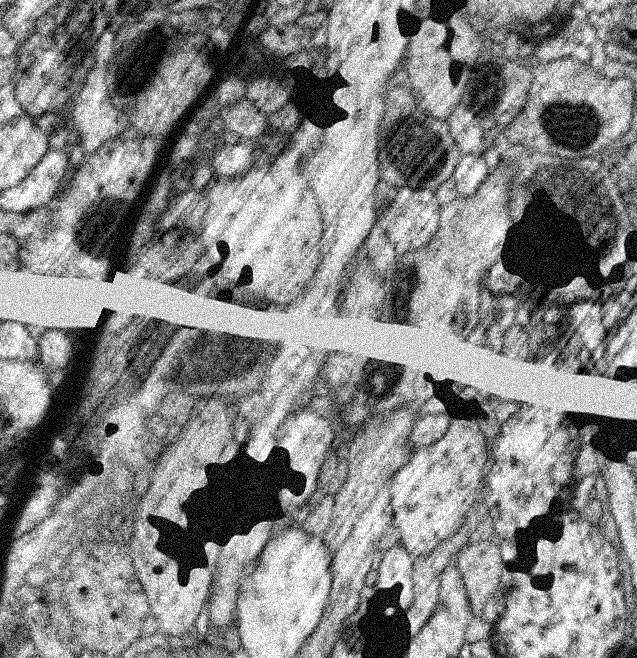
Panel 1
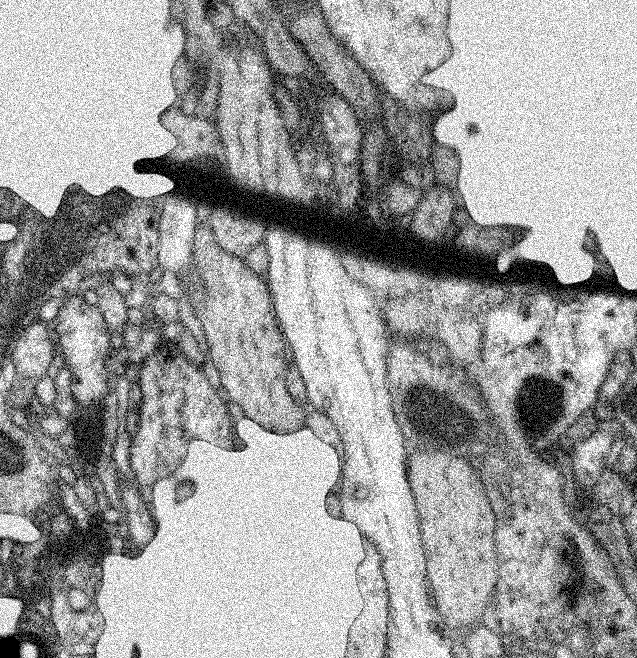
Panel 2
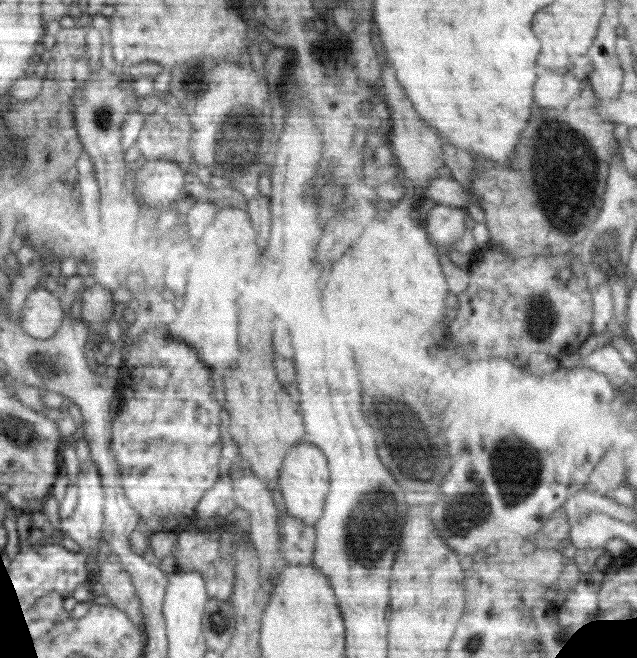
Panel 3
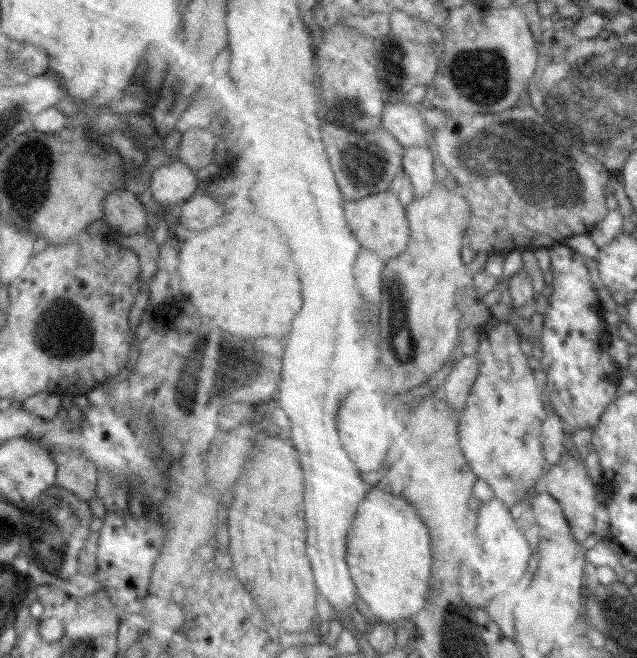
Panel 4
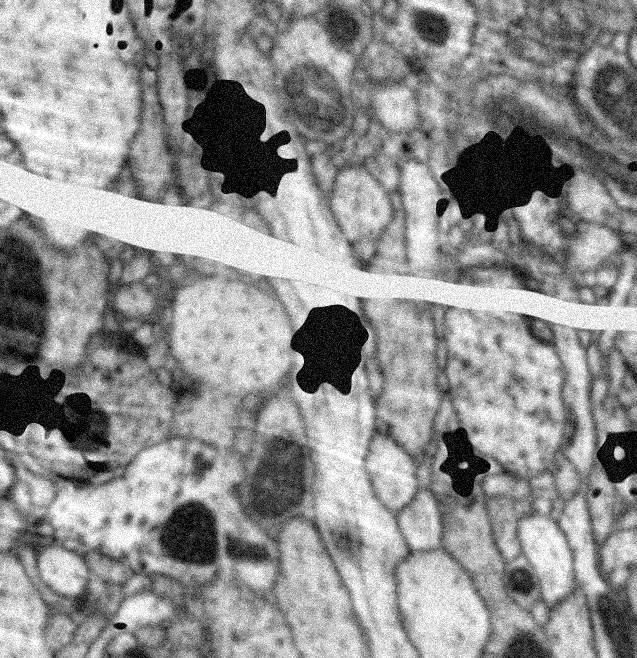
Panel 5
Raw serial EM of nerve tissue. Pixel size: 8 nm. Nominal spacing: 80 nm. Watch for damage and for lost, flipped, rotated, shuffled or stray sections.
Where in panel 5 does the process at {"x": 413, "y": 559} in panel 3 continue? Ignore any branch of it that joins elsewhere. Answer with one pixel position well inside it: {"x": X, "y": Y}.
{"x": 317, "y": 609}

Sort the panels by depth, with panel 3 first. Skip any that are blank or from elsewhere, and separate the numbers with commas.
3, 5, 2, 4, 1

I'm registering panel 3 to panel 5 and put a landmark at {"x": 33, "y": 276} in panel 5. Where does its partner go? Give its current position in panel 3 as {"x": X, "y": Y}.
{"x": 540, "y": 153}

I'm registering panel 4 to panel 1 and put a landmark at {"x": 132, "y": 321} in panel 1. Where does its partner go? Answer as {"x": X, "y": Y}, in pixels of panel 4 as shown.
{"x": 162, "y": 365}

